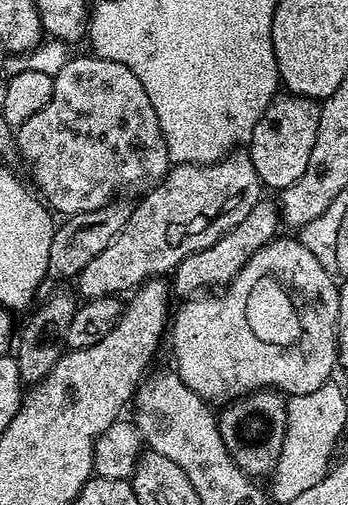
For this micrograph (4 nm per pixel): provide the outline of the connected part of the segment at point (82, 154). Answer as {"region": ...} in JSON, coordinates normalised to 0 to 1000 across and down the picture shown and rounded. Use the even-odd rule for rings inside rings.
{"region":[[[250,107],[224,111],[216,119],[213,113],[193,117],[187,141],[305,143],[305,198],[282,174],[247,182],[236,166],[158,164],[138,210],[126,210],[126,218],[103,218],[103,226],[72,232],[49,248],[46,275],[52,309],[75,323],[75,333],[98,354],[95,370],[158,422],[178,420],[181,430],[195,430],[282,416],[287,408],[351,384],[359,372],[451,360],[489,339],[494,327],[471,265],[454,248],[448,218],[437,218],[437,202],[425,202],[425,186],[414,186],[402,154],[391,154],[391,147],[368,139],[368,131]]]}

